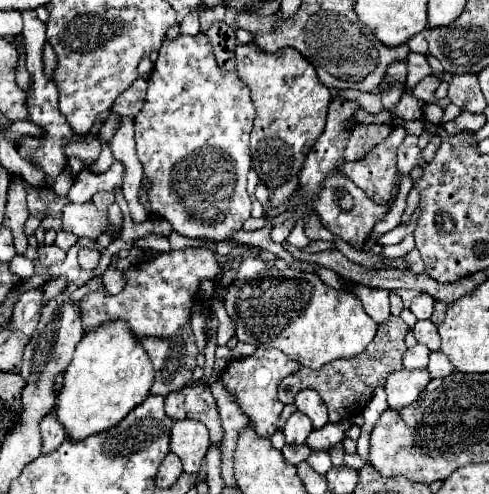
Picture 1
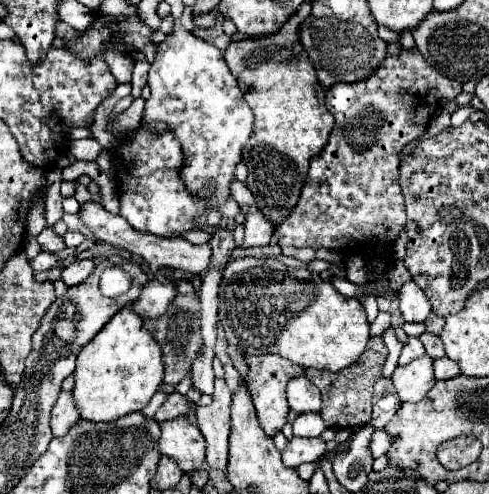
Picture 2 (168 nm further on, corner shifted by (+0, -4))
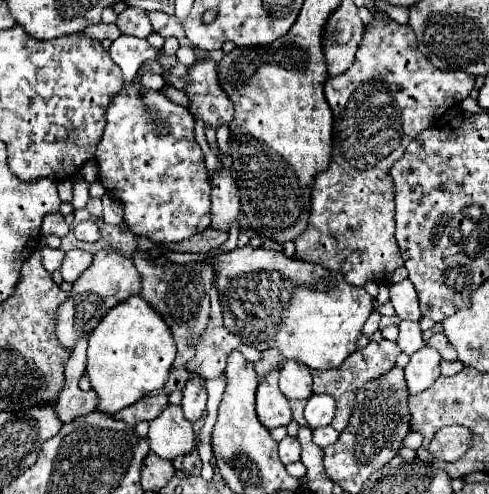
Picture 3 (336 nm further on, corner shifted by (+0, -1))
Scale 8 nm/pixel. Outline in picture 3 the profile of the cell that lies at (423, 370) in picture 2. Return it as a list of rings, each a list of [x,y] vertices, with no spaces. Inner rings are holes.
[[[427,345],[411,355],[405,367],[405,377],[411,395],[421,393],[435,383],[435,379],[439,377],[439,363],[441,363],[441,355]]]

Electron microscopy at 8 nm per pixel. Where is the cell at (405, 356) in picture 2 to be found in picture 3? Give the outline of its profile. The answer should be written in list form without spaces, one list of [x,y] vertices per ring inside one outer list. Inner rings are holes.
[[[401,321],[399,323],[397,345],[407,355],[413,355],[415,351],[419,351],[425,345],[423,343],[423,335],[421,335],[421,327],[419,327],[417,321]]]

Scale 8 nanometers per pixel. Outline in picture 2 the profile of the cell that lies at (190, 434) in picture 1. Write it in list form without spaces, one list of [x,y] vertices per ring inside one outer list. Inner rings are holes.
[[[185,418],[161,424],[159,450],[173,458],[185,474],[203,468],[205,438],[201,430],[195,424],[189,424]]]

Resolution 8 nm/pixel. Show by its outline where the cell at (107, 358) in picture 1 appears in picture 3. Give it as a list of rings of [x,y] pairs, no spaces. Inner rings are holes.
[[[131,295],[115,305],[93,329],[87,349],[87,377],[99,395],[99,411],[113,415],[141,397],[159,391],[169,377],[175,353],[169,325],[141,295]]]

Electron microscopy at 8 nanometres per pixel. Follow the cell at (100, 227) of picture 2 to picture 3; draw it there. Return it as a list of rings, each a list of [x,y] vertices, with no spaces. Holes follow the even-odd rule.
[[[245,245],[231,253],[215,255],[205,263],[209,263],[217,275],[217,287],[227,329],[255,349],[277,347],[283,357],[301,361],[309,369],[339,367],[355,351],[355,343],[363,333],[363,325],[373,311],[371,295],[363,287],[349,285],[343,273],[329,271],[321,265],[311,265],[299,259],[289,259],[281,251],[263,247],[253,249],[251,245]]]

